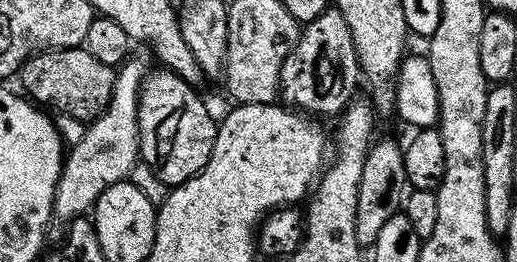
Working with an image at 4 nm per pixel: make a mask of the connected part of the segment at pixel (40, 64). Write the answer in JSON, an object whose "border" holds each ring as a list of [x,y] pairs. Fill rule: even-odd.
{"border":[[[86,47],[75,49],[46,49],[36,51],[22,64],[18,72],[25,91],[37,106],[54,109],[57,114],[73,116],[74,119],[91,123],[106,111],[117,70],[111,65],[102,63]]]}

